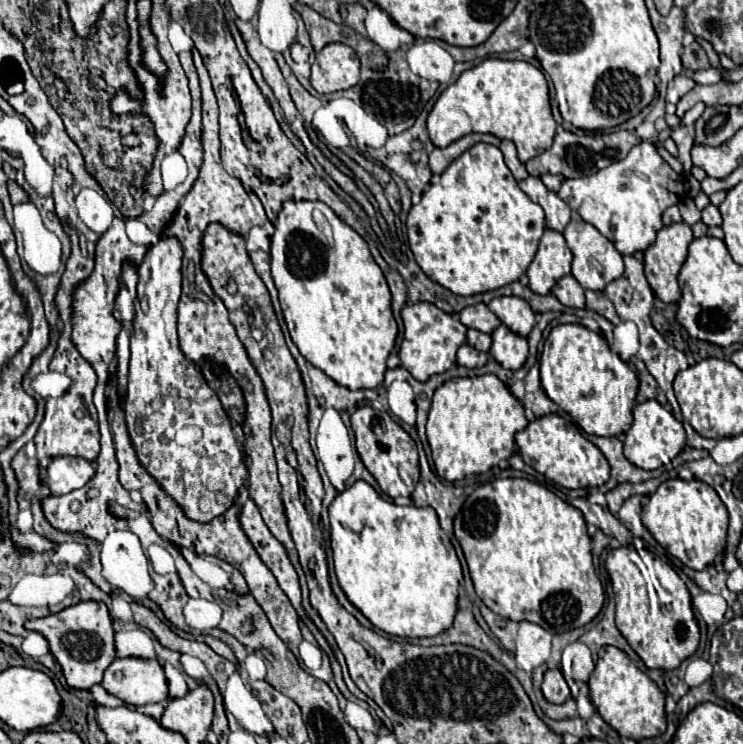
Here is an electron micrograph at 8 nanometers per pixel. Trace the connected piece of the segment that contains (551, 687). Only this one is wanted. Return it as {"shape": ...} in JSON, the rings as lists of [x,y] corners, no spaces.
{"shape":[[[547,670],[541,690],[545,699],[553,704],[563,704],[571,694],[560,670]]]}

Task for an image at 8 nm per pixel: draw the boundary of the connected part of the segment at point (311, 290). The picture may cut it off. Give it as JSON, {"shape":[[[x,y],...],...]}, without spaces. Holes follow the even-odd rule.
{"shape":[[[287,200],[283,202],[281,206],[281,212],[277,214],[277,220],[275,220],[275,232],[271,236],[271,278],[279,290],[279,302],[281,302],[281,310],[283,310],[283,316],[285,316],[285,324],[289,328],[289,334],[295,342],[295,346],[299,348],[299,352],[315,366],[315,368],[321,368],[329,378],[333,378],[337,384],[349,388],[349,390],[359,390],[359,388],[377,388],[381,382],[383,382],[383,374],[387,370],[387,356],[391,354],[393,346],[395,346],[395,338],[397,338],[397,322],[391,314],[391,292],[389,292],[389,286],[385,282],[385,276],[381,272],[381,268],[375,264],[365,240],[351,228],[347,226],[343,220],[339,220],[339,216],[323,202],[311,202],[311,200]],[[313,208],[319,208],[327,220],[331,222],[333,226],[333,242],[329,242],[323,232],[317,228],[317,224],[313,222]]]}

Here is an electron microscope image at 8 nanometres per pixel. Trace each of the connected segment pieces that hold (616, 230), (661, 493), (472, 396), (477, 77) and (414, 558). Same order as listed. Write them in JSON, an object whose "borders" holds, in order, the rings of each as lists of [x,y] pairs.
{"borders":[[[[643,140],[627,154],[627,158],[613,162],[597,174],[565,180],[557,194],[625,256],[639,250],[643,252],[653,244],[657,230],[663,226],[663,210],[685,198],[685,180],[659,156],[655,144]]],[[[673,478],[663,482],[641,514],[643,524],[653,534],[653,538],[685,566],[693,570],[703,570],[713,564],[715,556],[723,552],[727,538],[727,508],[717,496],[717,492],[701,480],[681,480]]],[[[495,374],[451,378],[443,382],[433,394],[427,420],[427,440],[437,474],[455,482],[469,474],[487,472],[499,460],[513,454],[513,436],[527,424],[523,404]]],[[[487,58],[479,66],[465,70],[449,88],[445,88],[427,118],[429,138],[445,148],[461,136],[489,132],[497,138],[515,142],[519,160],[527,162],[553,144],[555,120],[549,106],[549,90],[543,72],[529,62],[511,62]]],[[[357,480],[351,488],[343,490],[337,494],[337,498],[333,500],[333,504],[329,506],[329,520],[330,520],[330,546],[333,548],[333,562],[335,562],[335,572],[337,572],[337,580],[341,590],[345,592],[345,596],[349,598],[349,602],[379,630],[391,634],[391,636],[399,636],[399,638],[429,638],[429,636],[437,636],[441,632],[445,632],[447,628],[453,626],[455,614],[457,614],[457,594],[459,594],[459,587],[463,579],[463,572],[461,562],[453,550],[451,544],[445,544],[441,540],[441,526],[437,520],[437,514],[433,508],[417,508],[417,506],[397,506],[391,500],[385,500],[383,496],[379,496],[375,492],[373,486],[369,486],[363,480]]]]}

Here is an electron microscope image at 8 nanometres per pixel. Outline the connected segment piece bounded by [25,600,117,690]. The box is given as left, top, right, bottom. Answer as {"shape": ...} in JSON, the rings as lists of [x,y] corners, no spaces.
{"shape":[[[77,602],[57,614],[49,614],[45,618],[27,620],[27,630],[35,630],[49,640],[51,654],[63,668],[63,676],[71,688],[89,690],[91,686],[103,680],[105,668],[117,658],[115,656],[115,630],[109,610],[103,602]]]}

